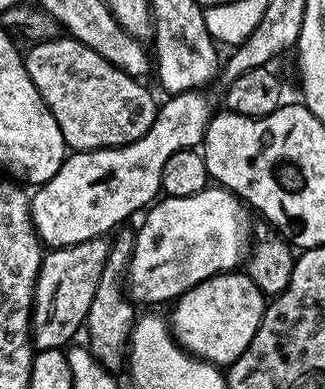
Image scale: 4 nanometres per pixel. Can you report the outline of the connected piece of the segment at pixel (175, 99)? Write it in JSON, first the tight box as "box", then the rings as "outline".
{"box":[32,89,216,249],"outline":[[[187,89],[167,96],[158,106],[158,116],[152,127],[127,145],[120,145],[116,149],[87,149],[74,151],[63,161],[60,171],[51,181],[45,181],[37,186],[32,193],[32,212],[34,215],[34,229],[43,246],[50,249],[68,247],[76,243],[84,243],[88,239],[106,237],[113,234],[133,213],[141,214],[143,210],[154,204],[162,193],[162,176],[164,163],[168,158],[176,155],[176,151],[198,149],[203,144],[206,129],[214,118],[216,106],[212,98],[202,89]]]}

